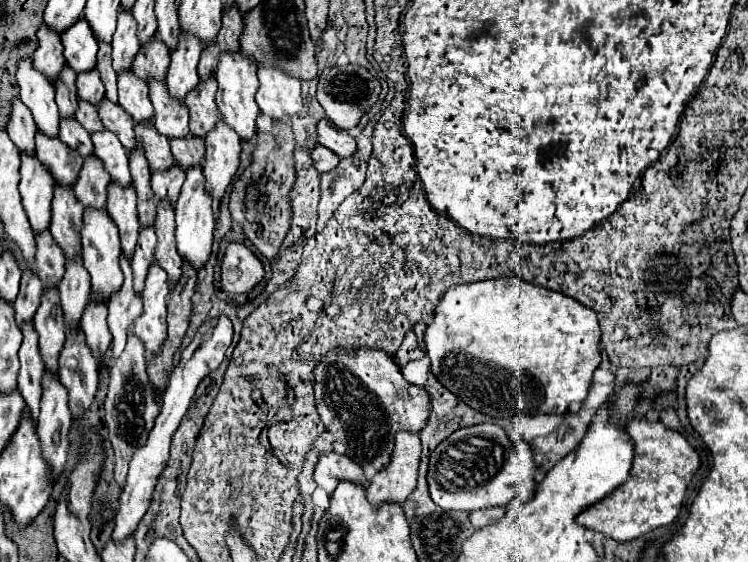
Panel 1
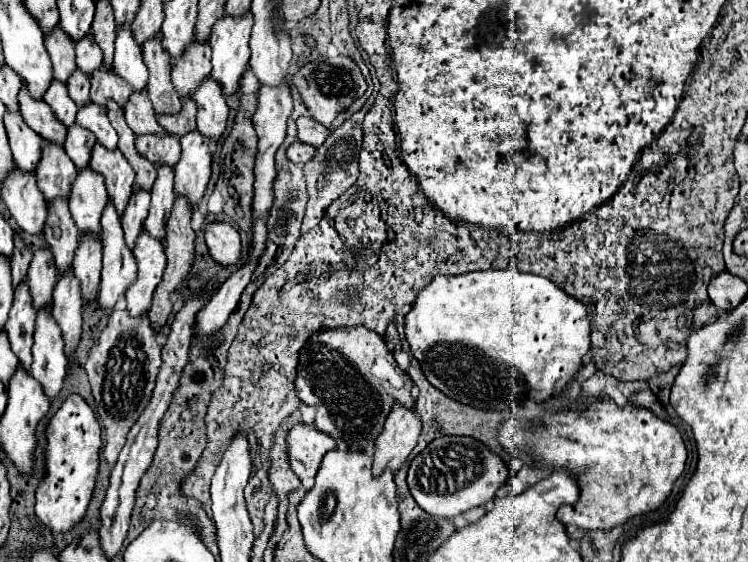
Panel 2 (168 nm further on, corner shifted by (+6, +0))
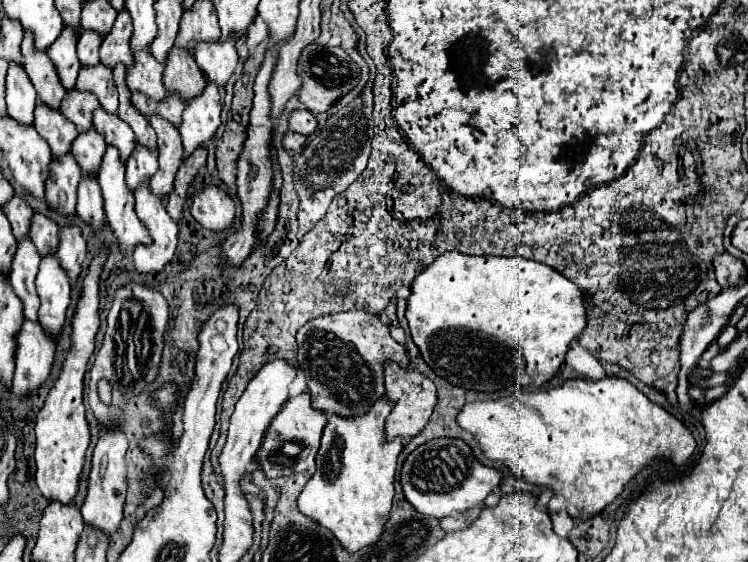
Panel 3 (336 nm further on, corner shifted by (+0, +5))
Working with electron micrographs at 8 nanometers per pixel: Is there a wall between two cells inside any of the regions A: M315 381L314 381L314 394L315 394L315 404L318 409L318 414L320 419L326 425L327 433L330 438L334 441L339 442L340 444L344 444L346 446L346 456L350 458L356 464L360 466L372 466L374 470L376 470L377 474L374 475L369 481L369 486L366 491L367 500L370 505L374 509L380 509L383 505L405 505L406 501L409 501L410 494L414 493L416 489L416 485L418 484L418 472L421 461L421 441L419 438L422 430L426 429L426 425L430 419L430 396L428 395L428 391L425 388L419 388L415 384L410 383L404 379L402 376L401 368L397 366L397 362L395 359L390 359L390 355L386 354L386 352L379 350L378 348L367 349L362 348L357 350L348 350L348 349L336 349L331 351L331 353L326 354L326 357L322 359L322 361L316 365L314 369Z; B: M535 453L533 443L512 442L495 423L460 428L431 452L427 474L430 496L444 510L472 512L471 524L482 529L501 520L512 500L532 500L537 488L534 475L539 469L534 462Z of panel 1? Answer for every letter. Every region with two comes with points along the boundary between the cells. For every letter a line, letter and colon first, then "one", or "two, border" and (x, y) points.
A: two, border (418, 435), (401, 430), (394, 437), (394, 446), (389, 463), (377, 472)
B: two, border (506, 507), (483, 507), (472, 512)

